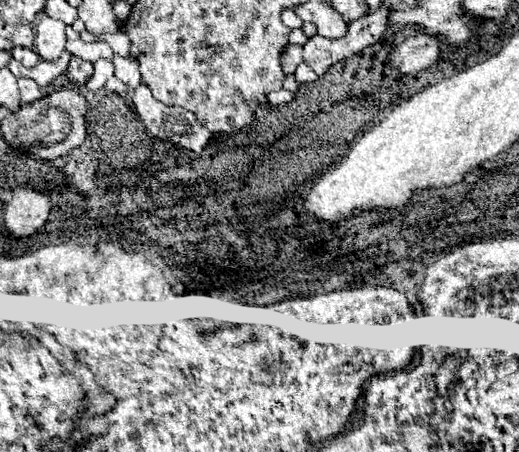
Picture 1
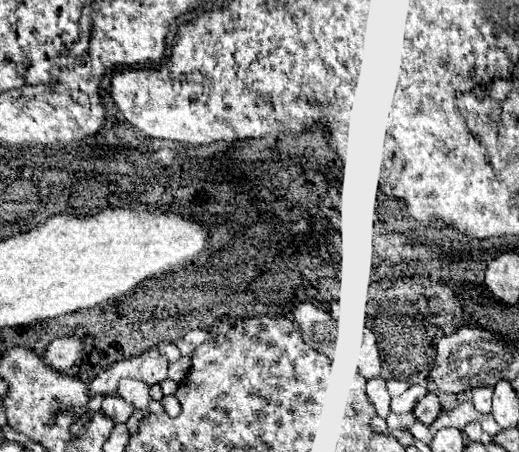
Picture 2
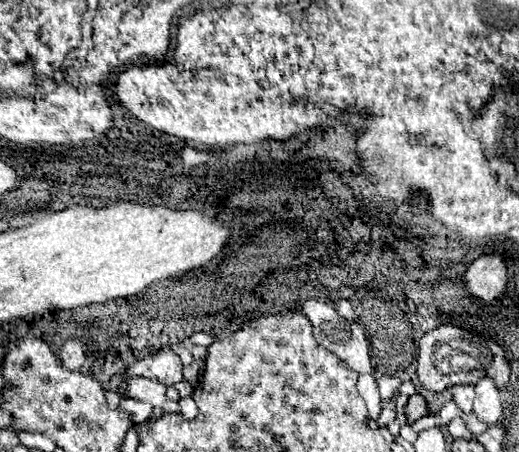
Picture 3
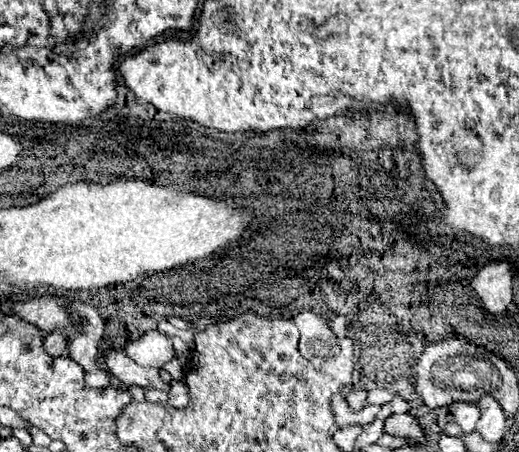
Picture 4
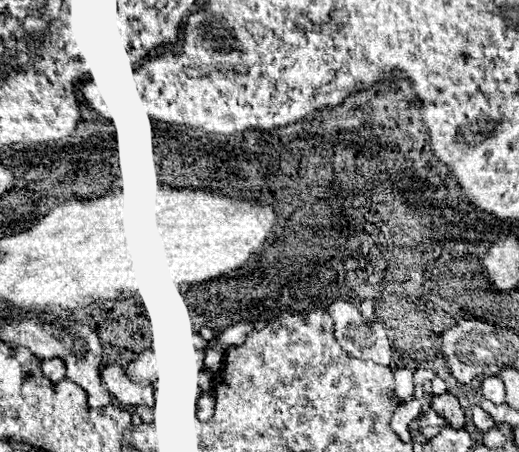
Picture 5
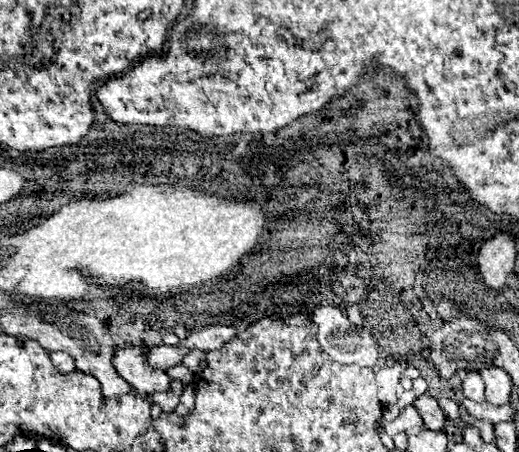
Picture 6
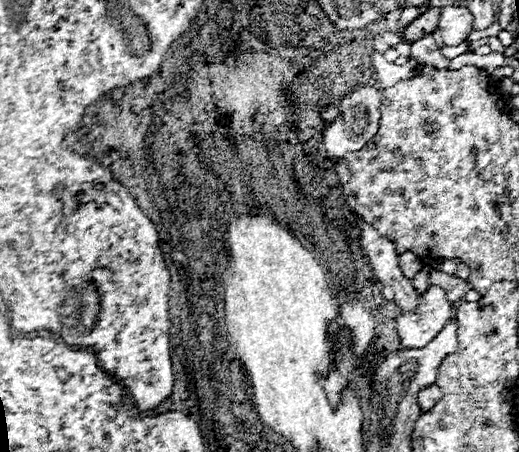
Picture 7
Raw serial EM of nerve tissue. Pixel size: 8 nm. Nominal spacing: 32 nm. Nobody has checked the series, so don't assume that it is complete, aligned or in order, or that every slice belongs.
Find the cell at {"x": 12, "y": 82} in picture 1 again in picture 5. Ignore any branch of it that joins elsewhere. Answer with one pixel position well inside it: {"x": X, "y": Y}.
{"x": 518, "y": 390}

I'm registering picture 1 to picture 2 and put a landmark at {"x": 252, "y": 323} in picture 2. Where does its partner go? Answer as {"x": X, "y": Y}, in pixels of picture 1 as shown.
{"x": 239, "y": 123}

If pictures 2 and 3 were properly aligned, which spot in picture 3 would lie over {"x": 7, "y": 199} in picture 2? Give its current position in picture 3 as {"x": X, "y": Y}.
{"x": 18, "y": 194}

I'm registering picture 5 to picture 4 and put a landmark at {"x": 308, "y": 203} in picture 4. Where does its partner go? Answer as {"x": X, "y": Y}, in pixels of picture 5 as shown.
{"x": 312, "y": 199}

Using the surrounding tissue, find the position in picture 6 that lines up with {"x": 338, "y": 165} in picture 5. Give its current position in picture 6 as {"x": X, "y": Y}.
{"x": 323, "y": 174}

